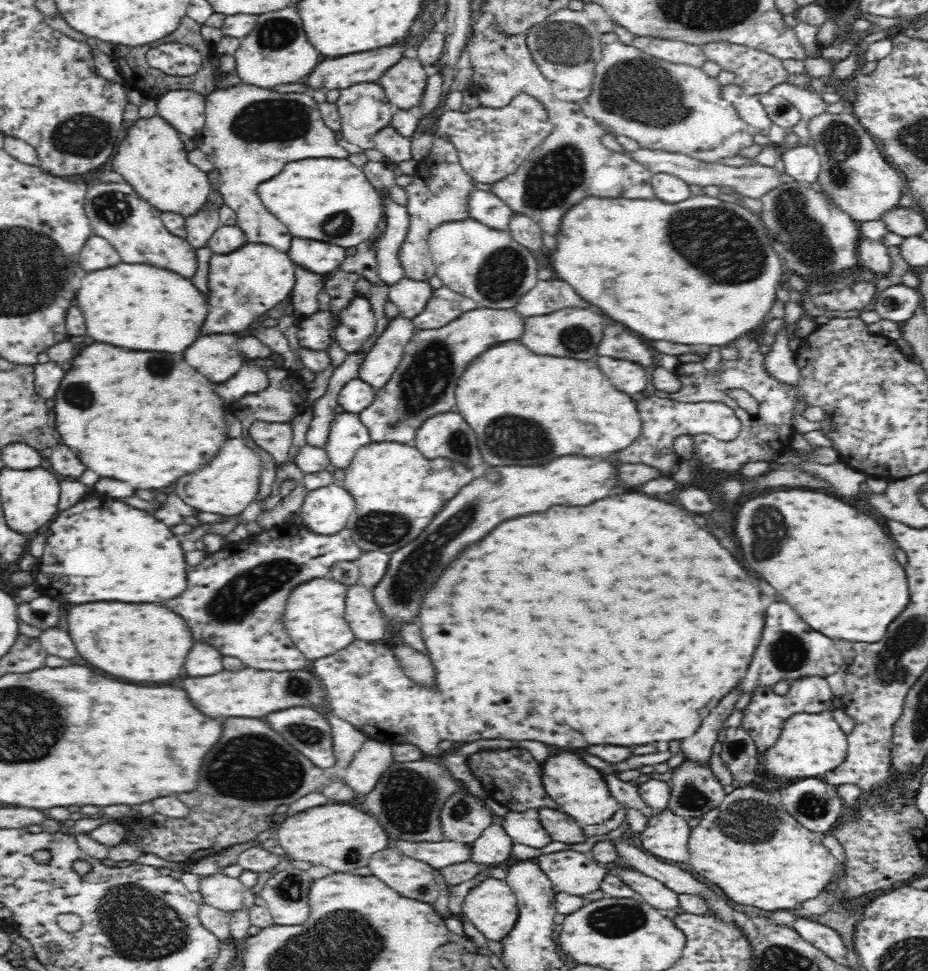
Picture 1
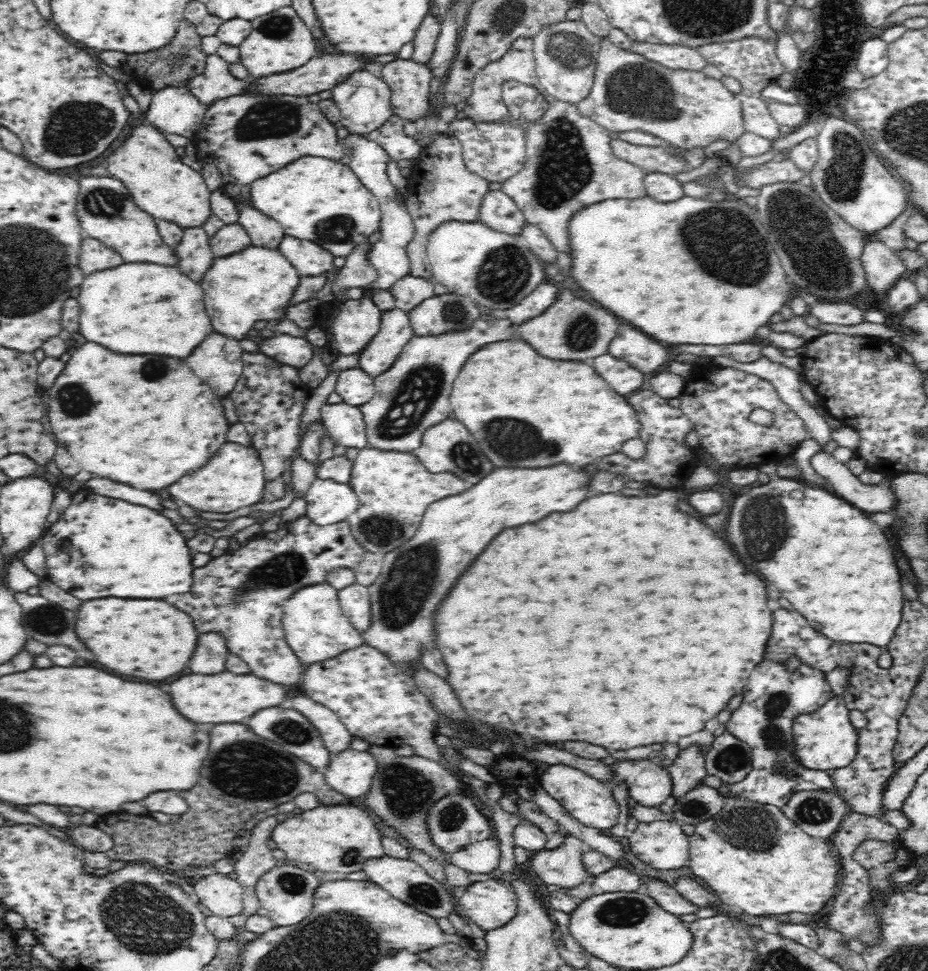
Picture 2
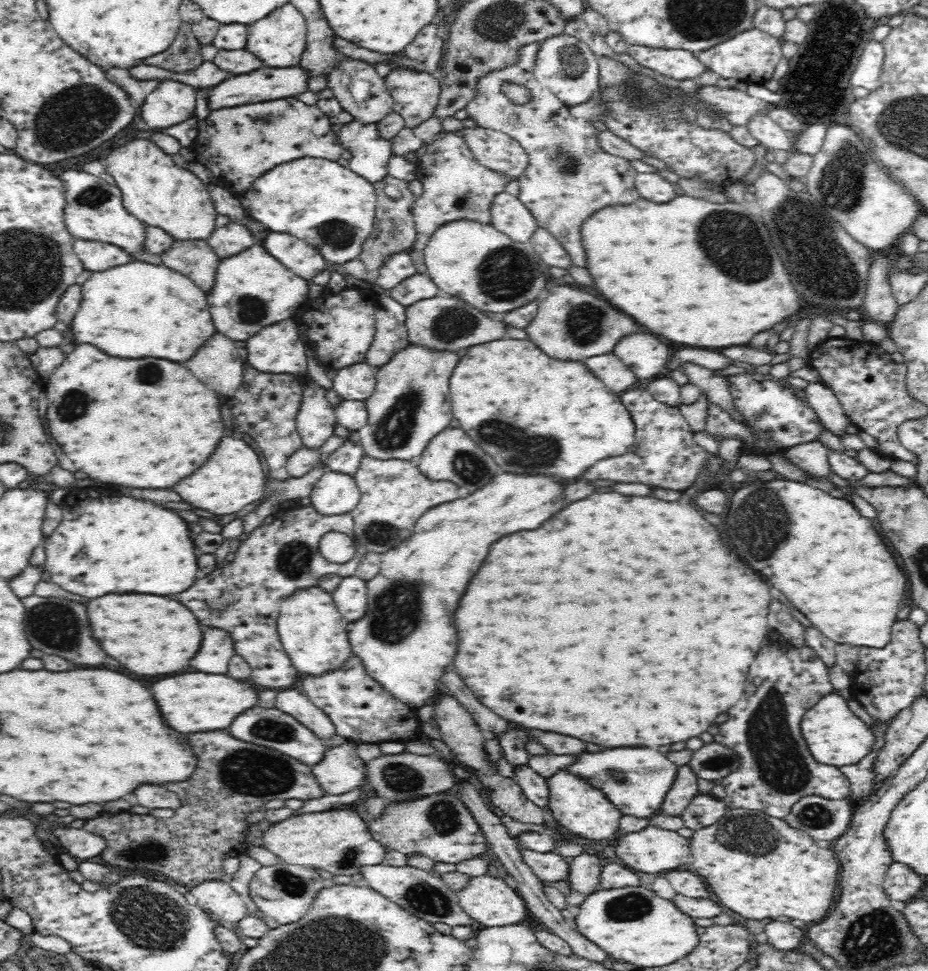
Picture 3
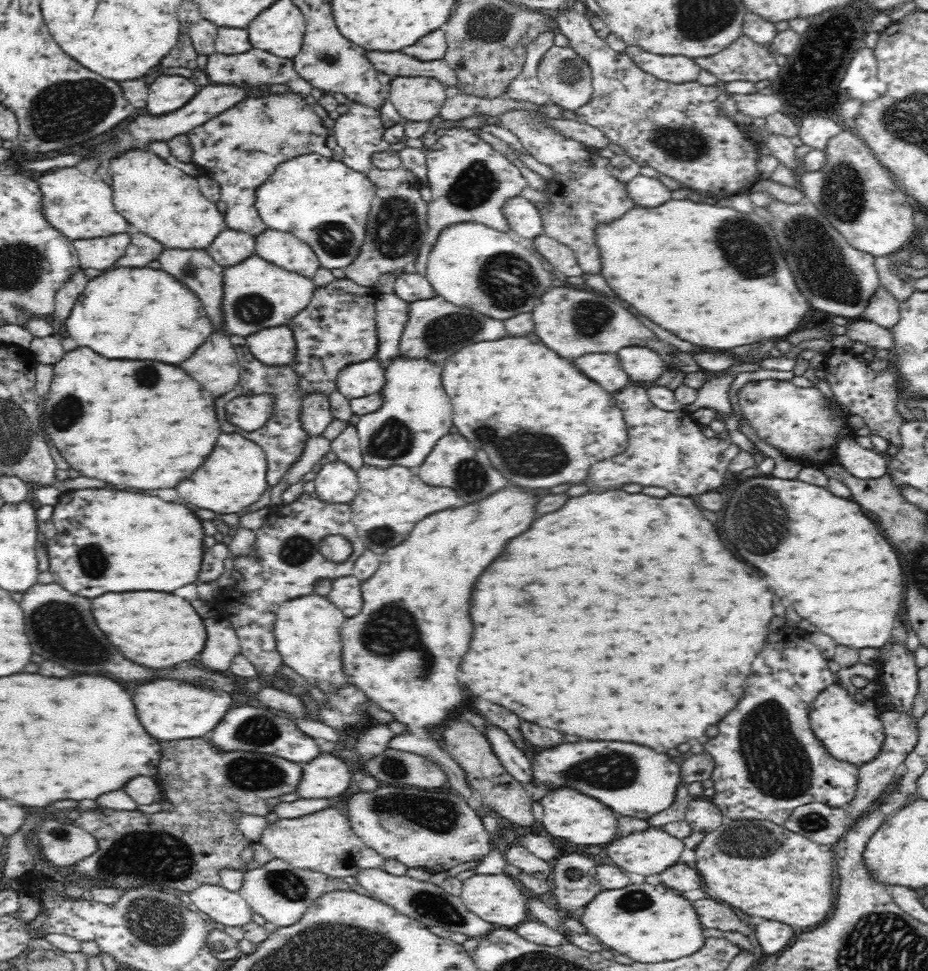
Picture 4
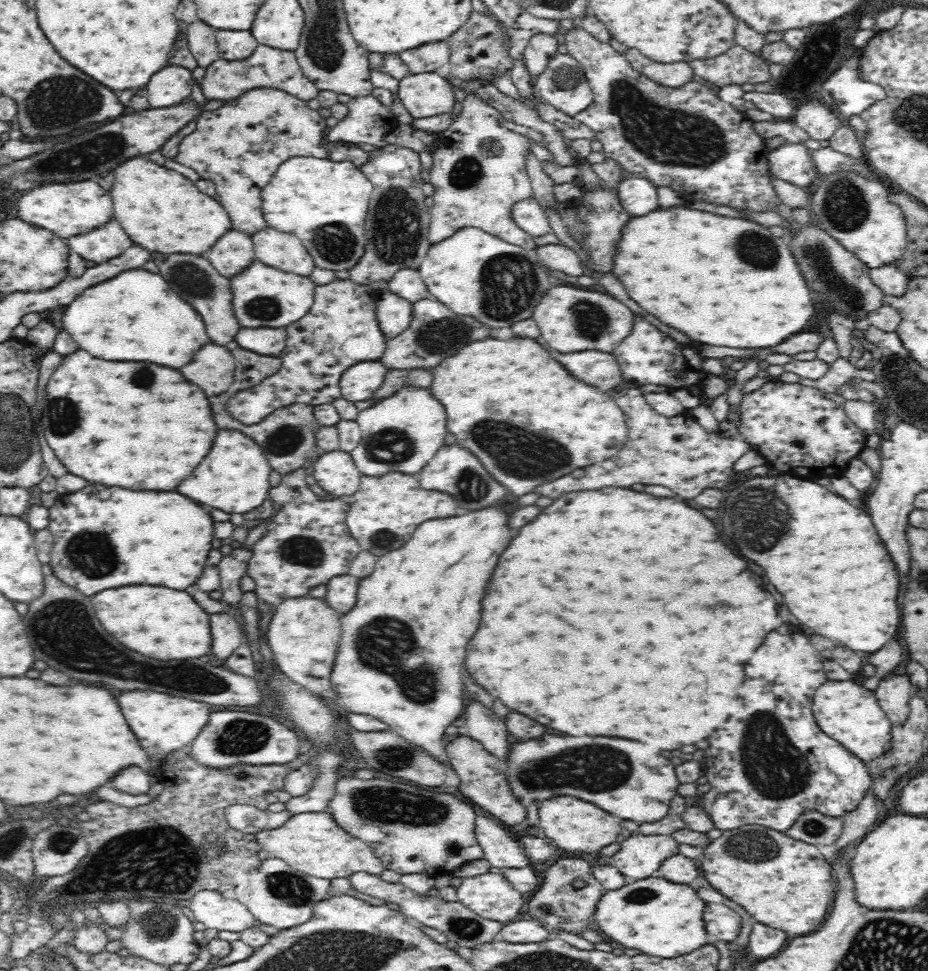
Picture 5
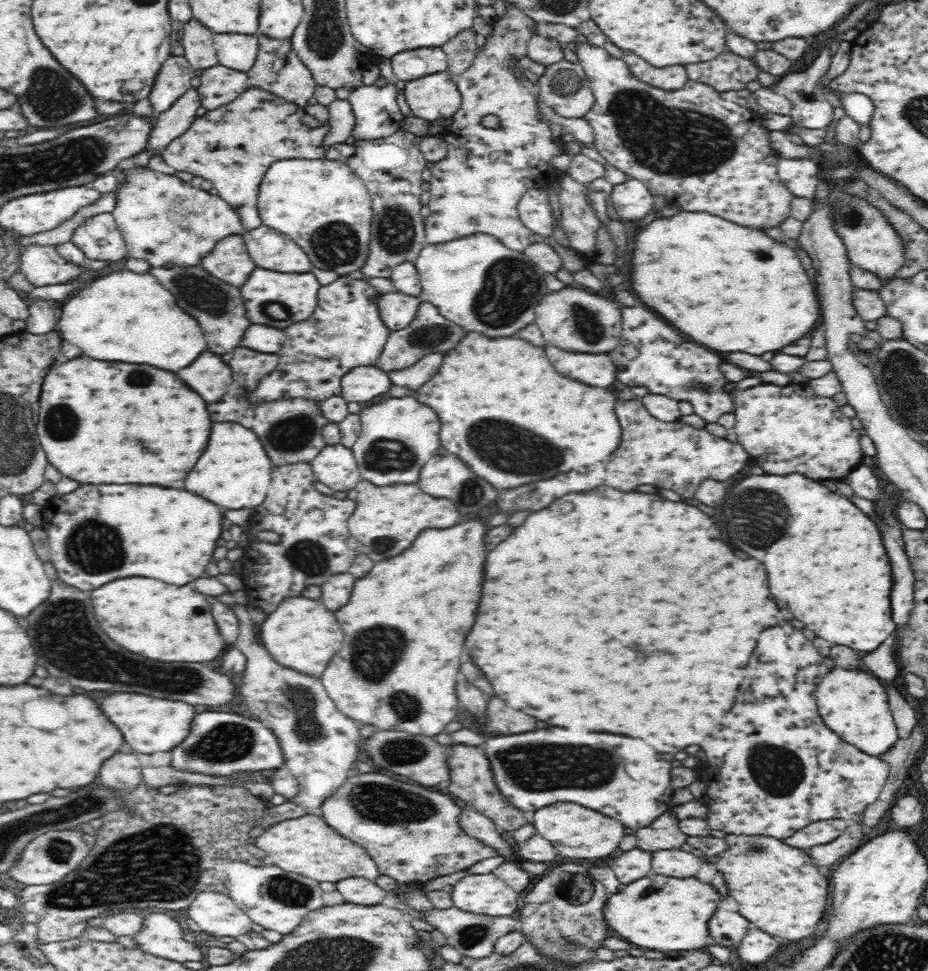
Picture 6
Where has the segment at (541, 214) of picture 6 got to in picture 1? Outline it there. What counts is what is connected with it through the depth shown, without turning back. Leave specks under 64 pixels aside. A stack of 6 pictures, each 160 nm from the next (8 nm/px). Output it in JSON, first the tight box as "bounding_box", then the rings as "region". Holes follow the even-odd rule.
{"bounding_box":[468,189,517,231],"region":[[[479,189],[470,194],[468,211],[472,219],[499,231],[506,231],[517,214],[492,190]]]}

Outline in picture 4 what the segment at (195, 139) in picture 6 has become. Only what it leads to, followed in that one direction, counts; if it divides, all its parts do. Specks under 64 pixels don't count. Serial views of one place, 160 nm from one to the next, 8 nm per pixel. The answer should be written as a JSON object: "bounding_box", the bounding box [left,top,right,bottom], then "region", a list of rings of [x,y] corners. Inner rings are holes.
{"bounding_box":[186,91,334,234],"region":[[[285,91],[266,96],[246,97],[224,110],[212,120],[186,133],[192,146],[191,162],[199,168],[200,174],[212,177],[219,184],[219,200],[224,202],[225,221],[228,229],[242,230],[248,234],[260,234],[267,229],[256,208],[256,190],[266,182],[278,165],[303,154],[317,154],[332,158],[334,146],[327,141],[328,124],[331,118],[317,107],[307,104],[299,94]]]}

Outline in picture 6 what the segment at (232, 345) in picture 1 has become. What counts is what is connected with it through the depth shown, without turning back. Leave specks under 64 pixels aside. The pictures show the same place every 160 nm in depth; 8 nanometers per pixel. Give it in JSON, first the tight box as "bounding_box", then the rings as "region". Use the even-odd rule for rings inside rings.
{"bounding_box":[178,352,233,404],"region":[[[204,352],[202,356],[198,356],[198,360],[194,360],[194,364],[182,368],[178,376],[186,386],[200,394],[206,404],[212,404],[224,396],[233,374],[218,356]]]}

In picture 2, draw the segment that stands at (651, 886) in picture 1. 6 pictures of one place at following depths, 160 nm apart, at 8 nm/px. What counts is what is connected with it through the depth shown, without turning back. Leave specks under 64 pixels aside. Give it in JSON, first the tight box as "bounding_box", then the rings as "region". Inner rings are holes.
{"bounding_box":[646,879,701,916],"region":[[[656,879],[647,883],[646,894],[654,897],[658,904],[663,909],[666,909],[666,912],[671,912],[678,916],[694,914],[701,907],[684,898],[673,886]]]}

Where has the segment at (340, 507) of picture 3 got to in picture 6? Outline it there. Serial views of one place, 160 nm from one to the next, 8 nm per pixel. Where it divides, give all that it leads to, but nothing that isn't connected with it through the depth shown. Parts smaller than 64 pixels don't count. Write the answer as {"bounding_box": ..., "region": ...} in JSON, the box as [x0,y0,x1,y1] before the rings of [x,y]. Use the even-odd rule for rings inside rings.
{"bounding_box":[310,442,362,491],"region":[[[341,442],[326,445],[310,462],[316,480],[333,491],[349,491],[362,480],[352,449]]]}

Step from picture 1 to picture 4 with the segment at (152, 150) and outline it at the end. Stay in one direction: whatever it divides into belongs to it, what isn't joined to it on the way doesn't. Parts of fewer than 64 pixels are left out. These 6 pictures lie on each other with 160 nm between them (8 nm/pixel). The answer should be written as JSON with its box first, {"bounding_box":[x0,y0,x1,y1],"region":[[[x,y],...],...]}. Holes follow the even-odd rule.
{"bounding_box":[107,150,227,250],"region":[[[151,150],[124,152],[107,163],[112,174],[111,200],[129,226],[144,232],[164,249],[202,250],[227,229],[225,216],[215,202],[202,196],[197,177],[168,164]]]}

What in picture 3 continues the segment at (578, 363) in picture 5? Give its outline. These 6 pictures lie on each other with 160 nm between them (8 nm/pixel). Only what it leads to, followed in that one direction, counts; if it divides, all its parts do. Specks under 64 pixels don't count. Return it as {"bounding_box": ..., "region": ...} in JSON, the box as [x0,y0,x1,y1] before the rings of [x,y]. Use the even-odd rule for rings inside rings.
{"bounding_box":[584,356,636,392],"region":[[[592,356],[584,360],[584,364],[590,368],[590,372],[606,384],[610,392],[624,392],[628,386],[636,382],[636,376],[614,356]]]}

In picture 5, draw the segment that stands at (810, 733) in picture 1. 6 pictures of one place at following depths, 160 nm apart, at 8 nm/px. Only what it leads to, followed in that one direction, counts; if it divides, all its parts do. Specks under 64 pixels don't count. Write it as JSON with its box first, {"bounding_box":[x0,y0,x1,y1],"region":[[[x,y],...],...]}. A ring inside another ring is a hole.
{"bounding_box":[812,680,894,764],"region":[[[826,680],[814,693],[812,712],[825,734],[842,743],[867,764],[889,746],[894,724],[882,710],[875,692],[868,690],[862,682]]]}

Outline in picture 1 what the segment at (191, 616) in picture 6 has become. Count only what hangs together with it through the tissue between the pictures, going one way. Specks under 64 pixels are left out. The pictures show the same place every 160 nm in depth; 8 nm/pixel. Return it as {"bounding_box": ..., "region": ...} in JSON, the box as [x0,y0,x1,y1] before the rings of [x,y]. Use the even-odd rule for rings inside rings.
{"bounding_box":[68,600,194,682],"region":[[[110,600],[72,606],[68,610],[68,632],[86,662],[132,682],[178,678],[194,644],[186,620],[158,604],[122,604]]]}

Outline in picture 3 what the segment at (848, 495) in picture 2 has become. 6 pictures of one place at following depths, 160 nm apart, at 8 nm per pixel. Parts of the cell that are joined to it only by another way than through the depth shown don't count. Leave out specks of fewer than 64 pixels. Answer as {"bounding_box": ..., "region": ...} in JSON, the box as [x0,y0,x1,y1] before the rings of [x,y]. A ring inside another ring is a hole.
{"bounding_box":[778,441,830,477],"region":[[[814,441],[792,447],[778,447],[778,452],[784,459],[796,464],[798,469],[817,477],[830,476],[830,450],[820,441]]]}

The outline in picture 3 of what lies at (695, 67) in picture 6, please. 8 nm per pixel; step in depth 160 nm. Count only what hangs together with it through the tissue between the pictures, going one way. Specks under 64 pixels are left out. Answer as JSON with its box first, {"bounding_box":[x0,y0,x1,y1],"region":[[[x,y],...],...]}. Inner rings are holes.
{"bounding_box":[695,28,783,84],"region":[[[752,28],[737,34],[735,38],[730,38],[727,42],[714,46],[711,50],[698,52],[695,56],[707,69],[722,78],[731,79],[737,83],[744,81],[746,84],[763,84],[772,78],[773,72],[783,58],[782,45],[779,39],[770,37],[769,34],[757,28]]]}

